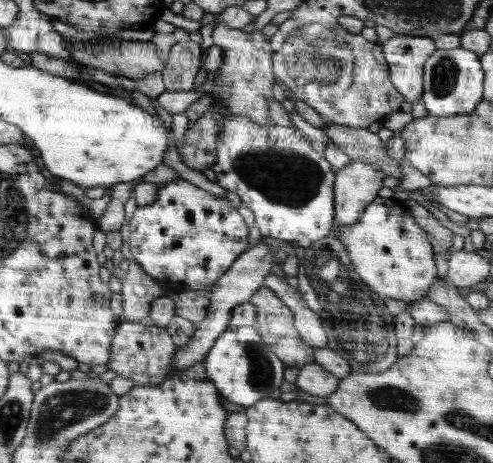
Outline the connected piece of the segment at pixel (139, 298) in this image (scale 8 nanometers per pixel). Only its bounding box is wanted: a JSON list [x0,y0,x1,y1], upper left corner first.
[121,260,167,322]

